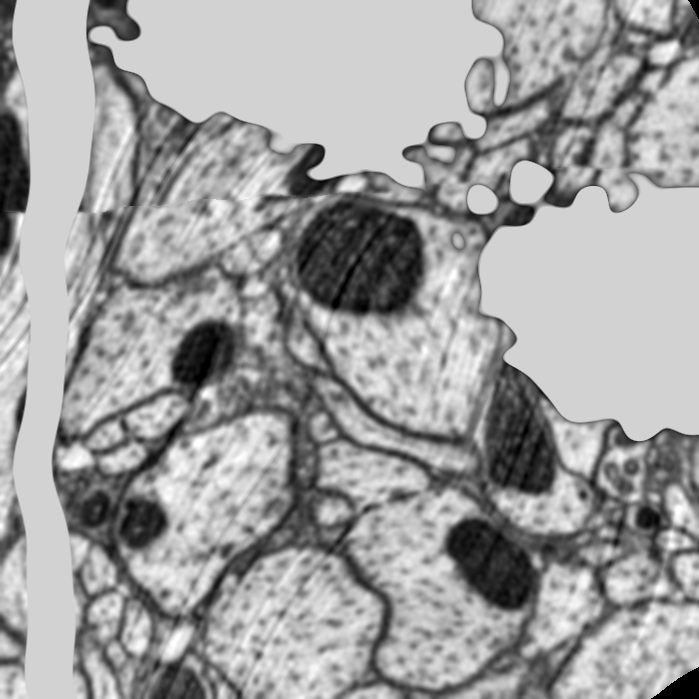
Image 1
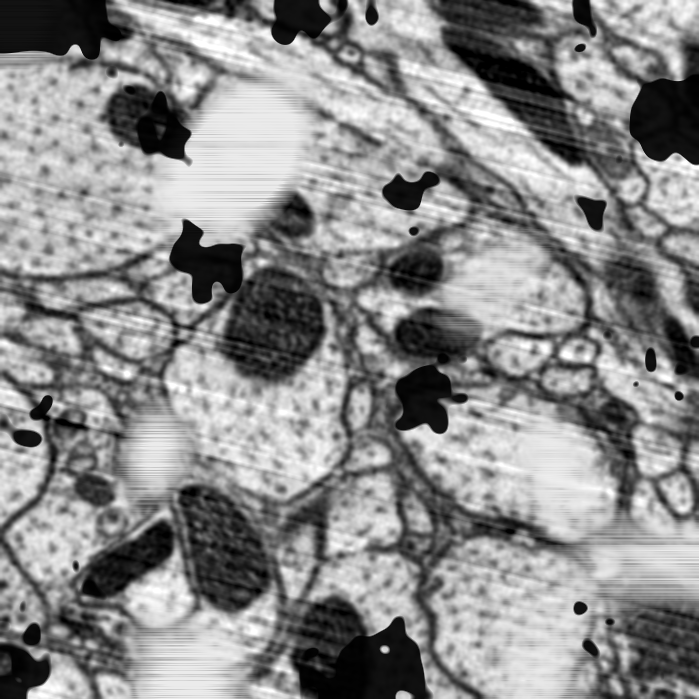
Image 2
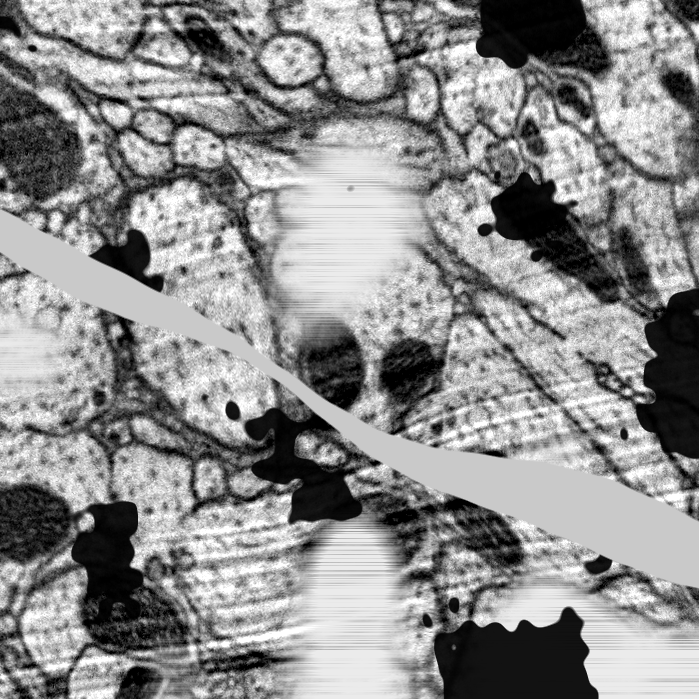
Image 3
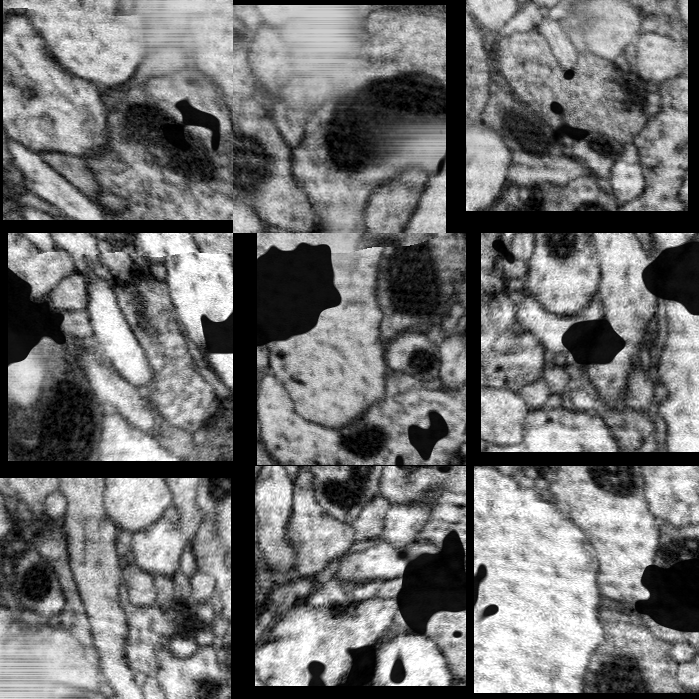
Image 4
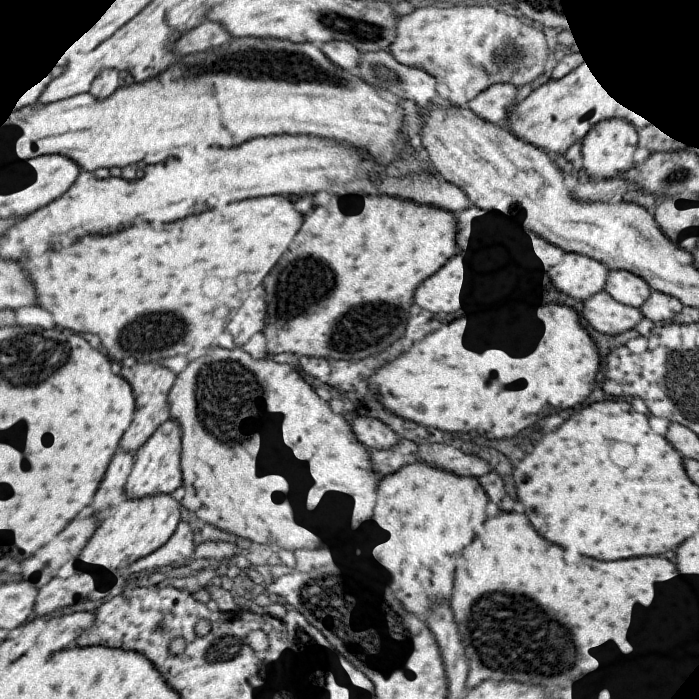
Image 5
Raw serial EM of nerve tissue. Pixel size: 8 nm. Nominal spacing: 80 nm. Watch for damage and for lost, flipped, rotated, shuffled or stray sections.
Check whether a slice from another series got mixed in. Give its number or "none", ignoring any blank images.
4

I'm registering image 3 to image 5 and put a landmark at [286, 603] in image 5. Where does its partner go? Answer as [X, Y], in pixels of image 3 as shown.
[183, 671]

